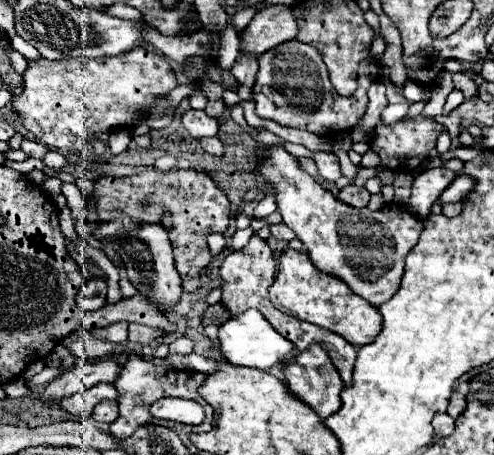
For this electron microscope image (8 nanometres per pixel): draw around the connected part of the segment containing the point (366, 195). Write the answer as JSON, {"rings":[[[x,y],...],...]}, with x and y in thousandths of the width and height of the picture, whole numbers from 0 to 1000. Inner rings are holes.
{"rings":[[[696,409],[688,422],[684,422],[684,440],[704,448],[704,453],[717,453],[717,457],[737,457],[745,453],[745,440],[749,440],[749,422],[733,409]]]}

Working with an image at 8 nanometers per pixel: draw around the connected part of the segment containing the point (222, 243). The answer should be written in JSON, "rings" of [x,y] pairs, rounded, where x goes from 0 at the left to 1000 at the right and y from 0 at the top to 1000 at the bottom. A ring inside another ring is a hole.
{"rings":[[[425,514],[425,519],[421,519],[421,536],[425,536],[429,567],[437,567],[437,563],[441,563],[457,541],[462,541],[457,523],[453,523],[453,519],[445,519],[445,514]]]}

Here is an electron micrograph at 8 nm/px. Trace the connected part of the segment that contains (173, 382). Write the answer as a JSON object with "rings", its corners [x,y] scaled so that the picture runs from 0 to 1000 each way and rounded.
{"rings":[[[263,782],[263,791],[251,800],[239,835],[235,835],[235,857],[243,857],[243,914],[235,927],[227,927],[227,936],[219,941],[219,949],[235,963],[263,963],[271,954],[271,945],[279,936],[291,932],[320,932],[316,919],[304,914],[304,888],[312,888],[324,875],[336,870],[356,870],[356,875],[381,875],[381,879],[397,879],[401,888],[413,892],[417,901],[417,923],[409,936],[401,936],[401,949],[421,949],[433,936],[433,901],[429,892],[401,866],[401,853],[413,844],[417,822],[393,818],[393,813],[356,813],[356,809],[336,809],[324,800],[312,800],[308,791],[291,791],[279,782]]]}

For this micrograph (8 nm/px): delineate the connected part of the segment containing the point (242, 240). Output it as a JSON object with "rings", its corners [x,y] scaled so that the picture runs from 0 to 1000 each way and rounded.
{"rings":[[[508,499],[492,505],[480,505],[468,523],[470,552],[482,552],[494,545],[514,512],[516,508]]]}

